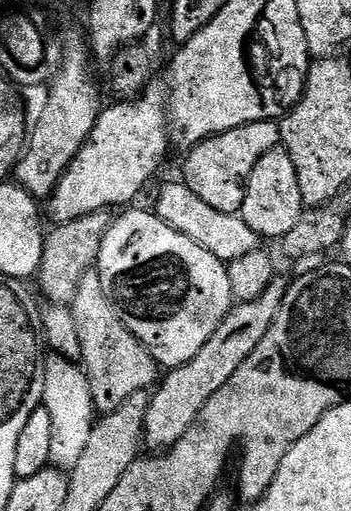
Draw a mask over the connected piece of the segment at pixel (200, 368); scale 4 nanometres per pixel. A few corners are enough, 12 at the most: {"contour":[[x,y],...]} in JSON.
{"contour":[[285,281],[231,306],[150,394],[145,445],[165,452],[256,352]]}

